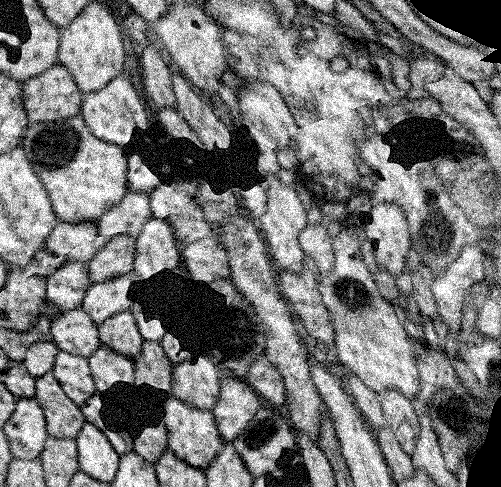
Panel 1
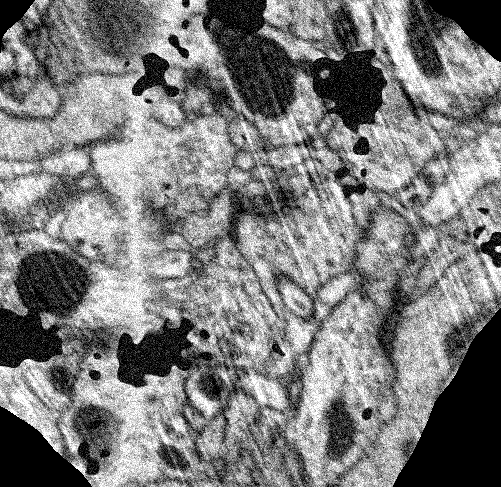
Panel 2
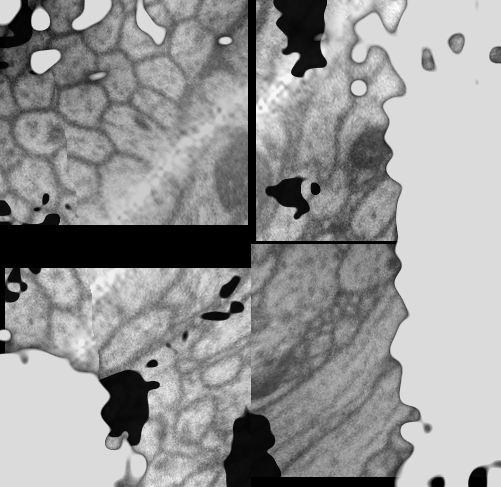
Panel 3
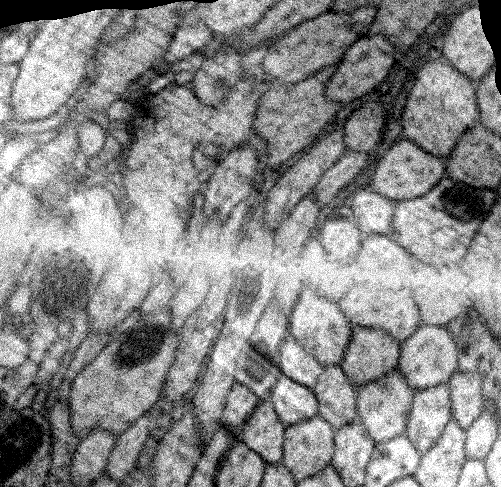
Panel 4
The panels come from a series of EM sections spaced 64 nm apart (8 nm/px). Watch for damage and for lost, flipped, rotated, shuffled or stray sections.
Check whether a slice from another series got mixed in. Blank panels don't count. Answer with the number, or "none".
2

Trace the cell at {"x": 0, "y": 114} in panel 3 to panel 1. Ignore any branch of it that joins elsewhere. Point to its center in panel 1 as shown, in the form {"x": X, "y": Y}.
{"x": 40, "y": 359}

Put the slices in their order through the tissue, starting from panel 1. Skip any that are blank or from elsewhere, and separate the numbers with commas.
1, 4, 3

